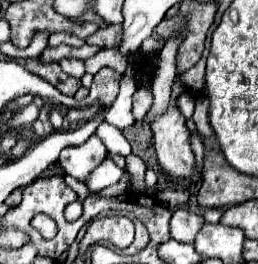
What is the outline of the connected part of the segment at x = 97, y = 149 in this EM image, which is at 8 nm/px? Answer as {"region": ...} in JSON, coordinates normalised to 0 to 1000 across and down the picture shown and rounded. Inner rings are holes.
{"region":[[[360,508],[329,545],[298,561],[252,561],[252,576],[229,591],[229,621],[267,667],[298,674],[306,689],[337,689],[345,659],[415,598],[415,583],[422,576],[407,545]]]}

